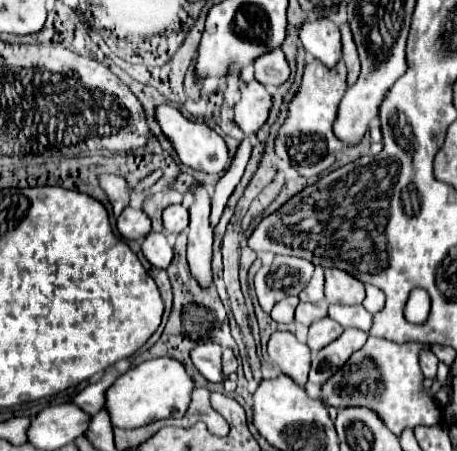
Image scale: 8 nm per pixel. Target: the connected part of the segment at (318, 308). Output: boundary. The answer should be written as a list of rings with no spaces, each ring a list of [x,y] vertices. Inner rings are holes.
[[[320,301],[320,303],[298,303],[296,321],[302,323],[302,325],[312,325],[314,321],[326,317],[326,309],[328,309],[326,301]]]

